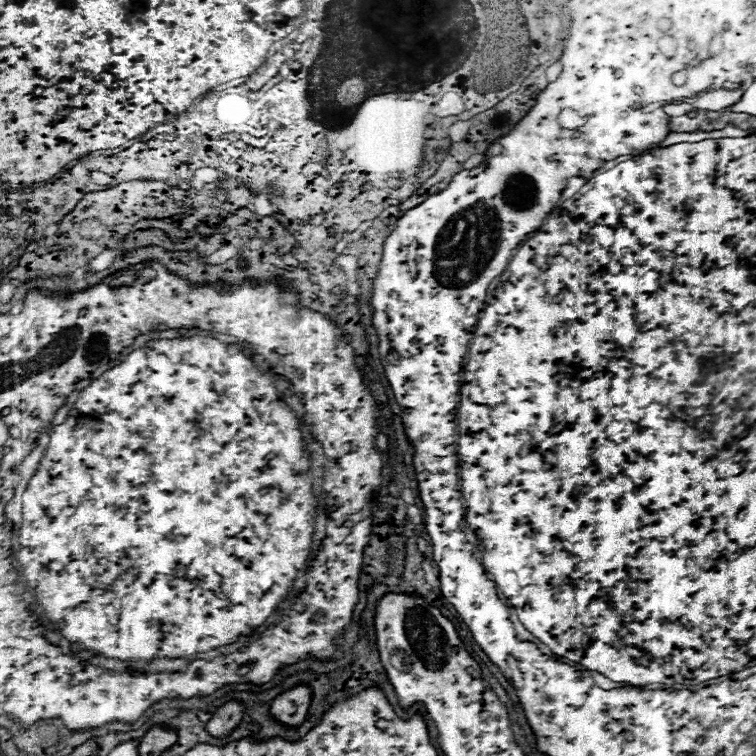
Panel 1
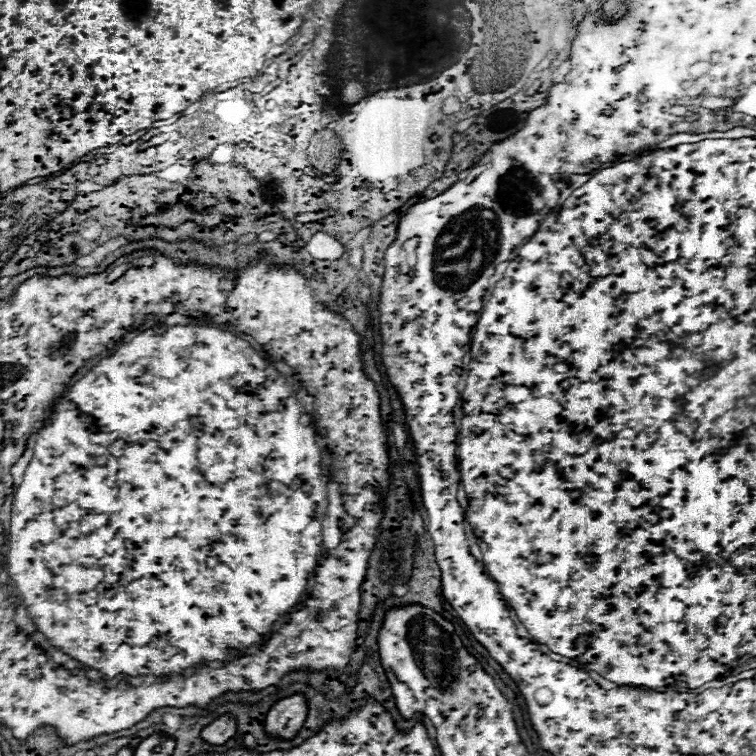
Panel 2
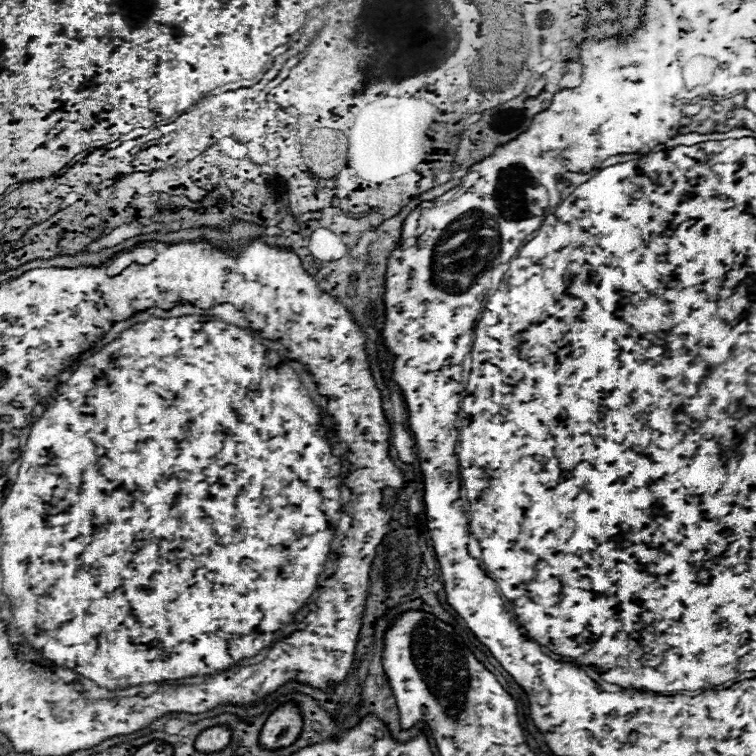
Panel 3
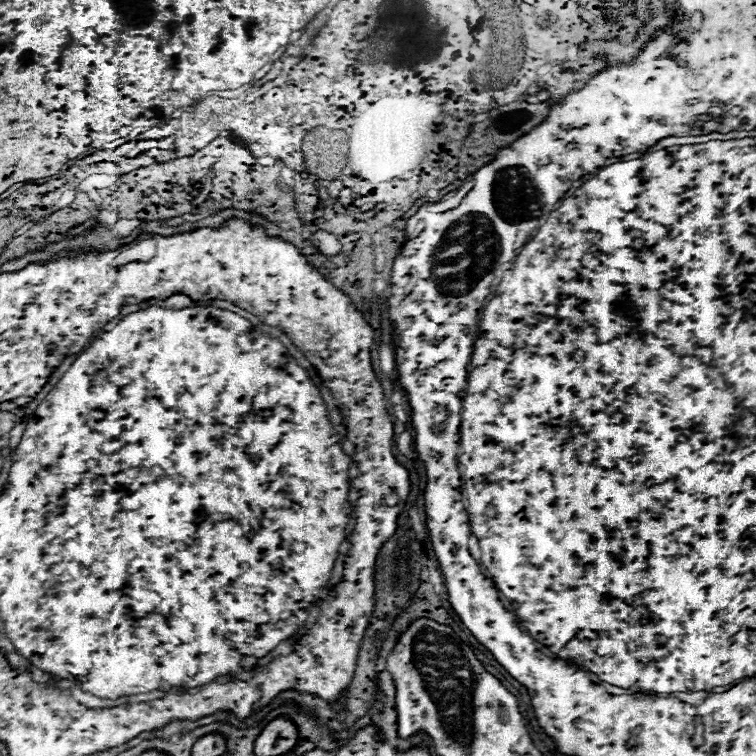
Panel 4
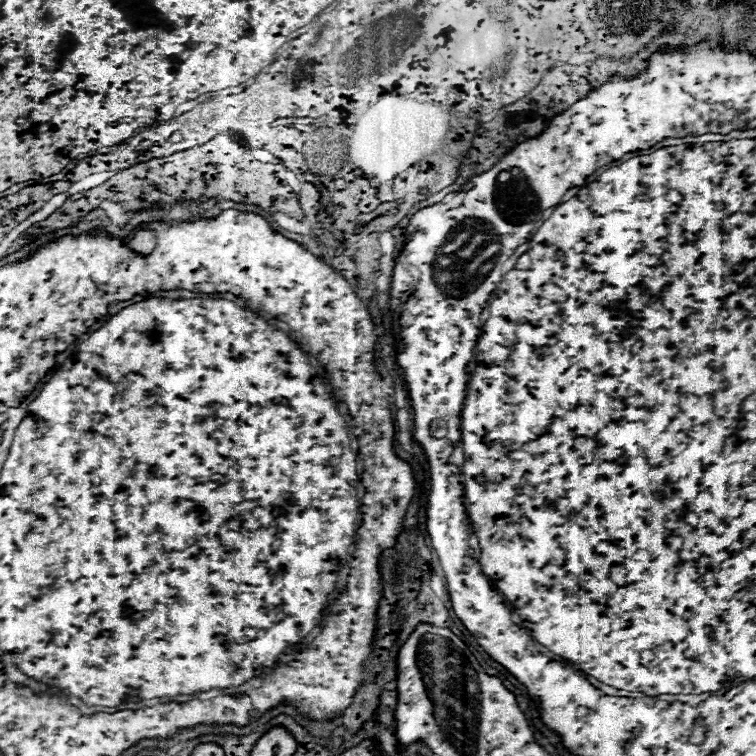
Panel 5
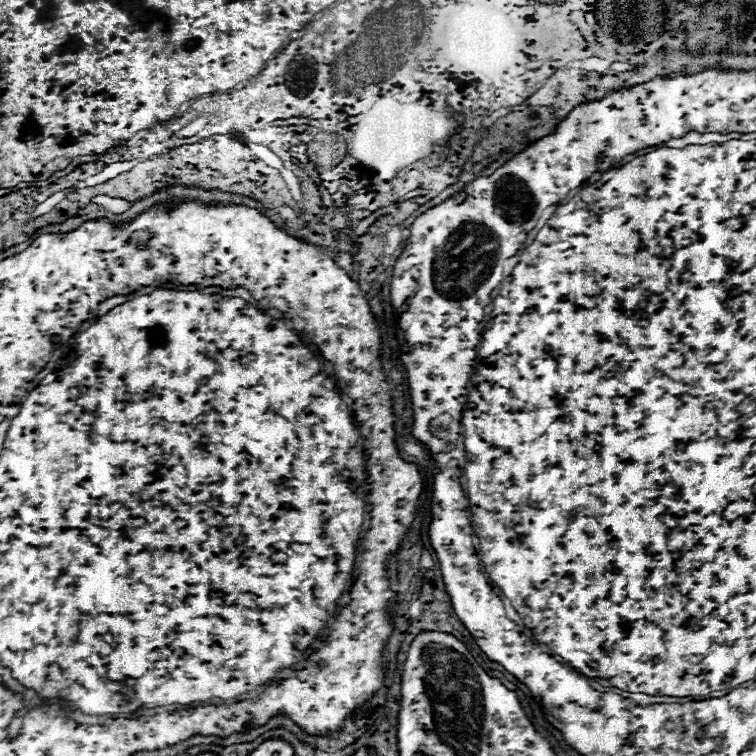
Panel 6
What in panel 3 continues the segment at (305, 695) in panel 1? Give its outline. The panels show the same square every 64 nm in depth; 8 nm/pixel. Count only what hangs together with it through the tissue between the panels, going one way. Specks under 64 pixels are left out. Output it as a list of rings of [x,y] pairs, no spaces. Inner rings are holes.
[[[294,702],[278,706],[260,732],[260,744],[268,750],[290,746],[302,730],[302,712]]]

